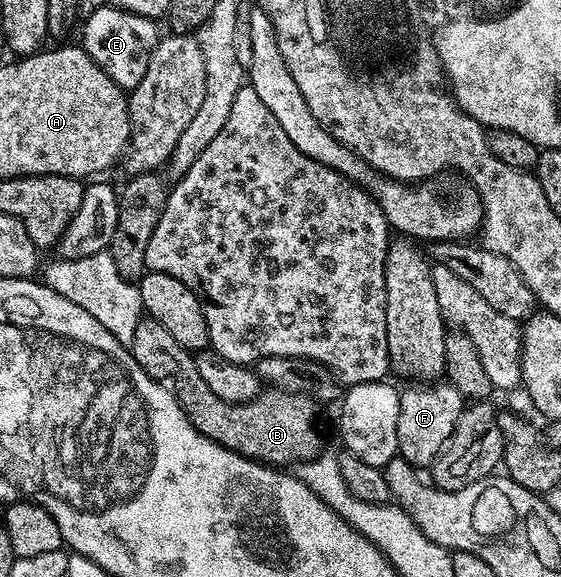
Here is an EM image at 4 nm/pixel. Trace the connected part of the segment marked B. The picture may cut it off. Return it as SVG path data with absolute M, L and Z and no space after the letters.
M141 317L138 321L130 350L140 368L155 383L163 383L176 398L190 425L194 425L200 435L214 440L220 447L266 465L282 465L278 463L312 457L321 450L320 435L316 432L317 404L309 396L283 395L280 391L268 389L250 403L222 401L222 397L214 397L206 381L202 381L202 373L198 373L193 352L182 349L182 345L178 345L178 341L166 333L163 325L147 317Z

